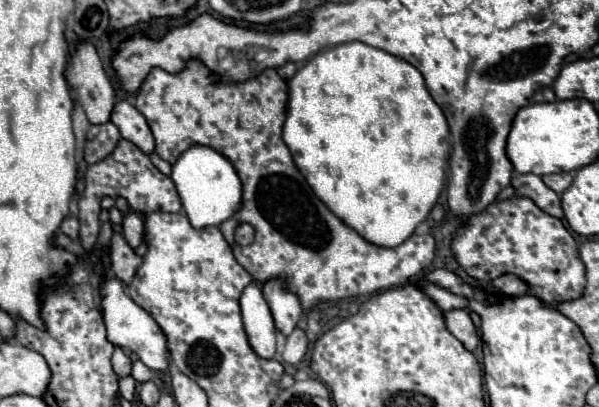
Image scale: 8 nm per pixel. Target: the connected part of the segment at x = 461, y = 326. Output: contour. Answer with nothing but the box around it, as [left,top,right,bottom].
[445,308,479,350]

